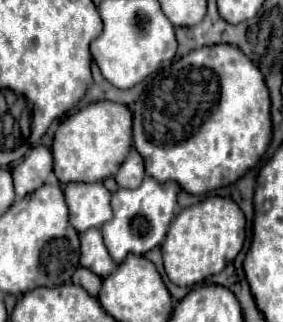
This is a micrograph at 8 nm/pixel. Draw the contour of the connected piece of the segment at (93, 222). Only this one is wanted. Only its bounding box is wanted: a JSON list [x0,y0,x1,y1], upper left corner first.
[65,183,111,233]

